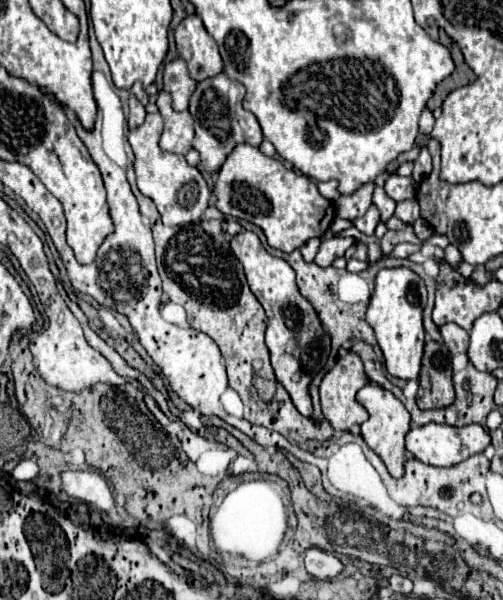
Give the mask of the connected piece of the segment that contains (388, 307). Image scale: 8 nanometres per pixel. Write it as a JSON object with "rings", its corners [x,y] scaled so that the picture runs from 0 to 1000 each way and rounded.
{"rings":[[[807,445],[759,448],[748,462],[748,482],[740,488],[728,535],[748,555],[748,568],[763,588],[767,615],[791,632],[831,632],[843,585],[843,542],[839,518],[847,512],[843,468]]]}

